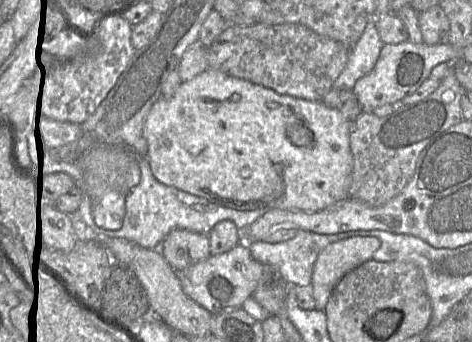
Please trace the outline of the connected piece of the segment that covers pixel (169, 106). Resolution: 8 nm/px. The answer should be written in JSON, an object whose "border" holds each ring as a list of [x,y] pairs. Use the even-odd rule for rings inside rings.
{"border":[[[208,69],[192,80],[182,82],[176,93],[168,99],[160,98],[149,112],[144,135],[148,144],[147,158],[154,177],[162,184],[177,188],[189,194],[202,197],[220,206],[240,211],[255,209],[280,209],[288,211],[317,212],[348,198],[353,170],[353,156],[350,150],[350,135],[353,123],[342,114],[327,107],[322,101],[308,101],[281,95],[272,89],[239,79],[217,70]]]}

